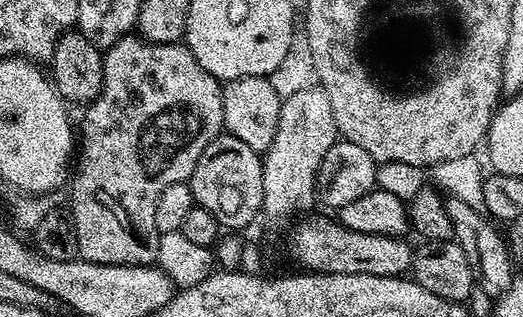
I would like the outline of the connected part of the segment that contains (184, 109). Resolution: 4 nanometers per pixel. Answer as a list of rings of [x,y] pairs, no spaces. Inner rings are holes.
[[[125,36],[119,39],[108,50],[103,51],[104,56],[104,87],[102,92],[87,107],[84,114],[85,124],[78,128],[78,161],[75,163],[76,174],[71,179],[72,182],[72,203],[70,209],[74,216],[74,224],[78,228],[78,248],[80,257],[86,262],[97,262],[98,264],[114,264],[115,266],[151,266],[157,261],[159,256],[160,229],[158,224],[154,224],[154,212],[158,208],[158,198],[170,184],[188,182],[192,177],[194,168],[198,164],[198,156],[224,130],[224,112],[222,110],[222,96],[224,86],[220,79],[210,76],[198,60],[188,51],[188,47],[180,42],[162,44],[161,42],[148,42],[139,36]],[[91,126],[99,126],[99,132],[92,132]]]

